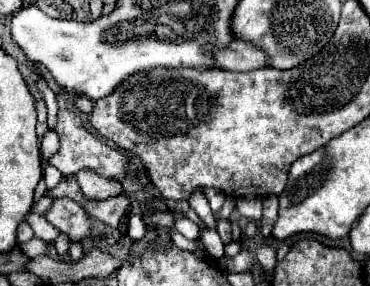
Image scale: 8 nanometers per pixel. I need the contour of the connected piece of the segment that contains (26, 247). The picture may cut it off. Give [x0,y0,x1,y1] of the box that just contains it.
[20,238,50,258]

